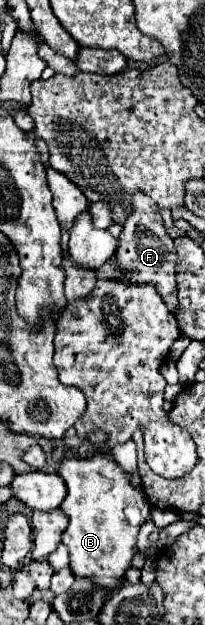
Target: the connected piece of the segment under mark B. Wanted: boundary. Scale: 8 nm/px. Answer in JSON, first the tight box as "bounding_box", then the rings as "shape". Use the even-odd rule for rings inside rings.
{"bounding_box":[58,454,150,590],"shape":[[[94,454],[92,458],[66,458],[58,474],[68,486],[62,512],[70,518],[62,544],[70,550],[70,570],[76,580],[88,580],[104,590],[116,590],[124,584],[126,572],[132,568],[136,554],[136,538],[140,526],[148,520],[150,504],[136,490],[122,468],[110,454]]]}

